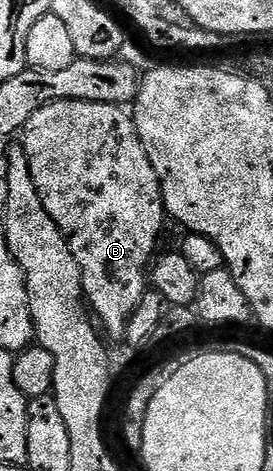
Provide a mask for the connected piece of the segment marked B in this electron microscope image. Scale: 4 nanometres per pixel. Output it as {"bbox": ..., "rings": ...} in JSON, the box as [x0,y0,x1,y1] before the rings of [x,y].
{"bbox":[20,101,168,338],"rings":[[[53,101],[28,119],[20,144],[28,155],[32,183],[40,191],[44,211],[52,215],[52,223],[60,227],[76,263],[80,263],[83,298],[100,325],[102,320],[101,328],[121,338],[132,311],[148,292],[148,266],[155,256],[162,224],[168,221],[160,179],[152,171],[152,163],[148,163],[133,116],[123,106],[112,103]]]}

